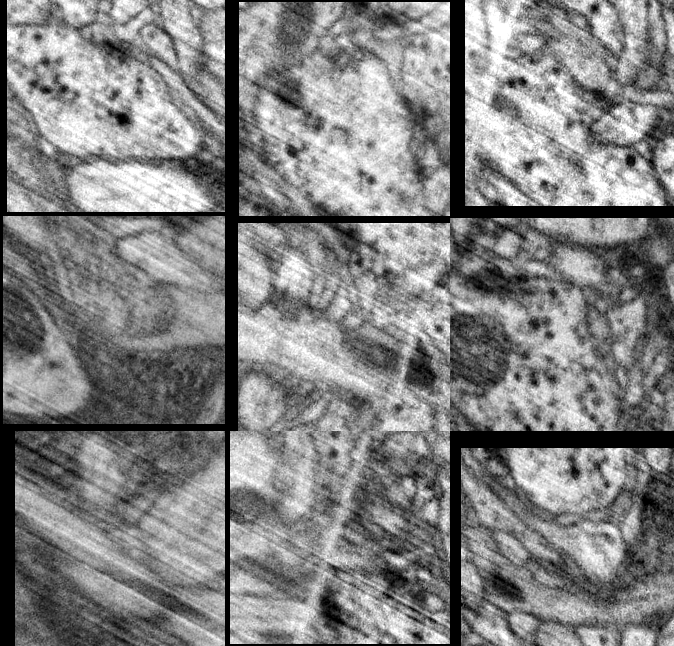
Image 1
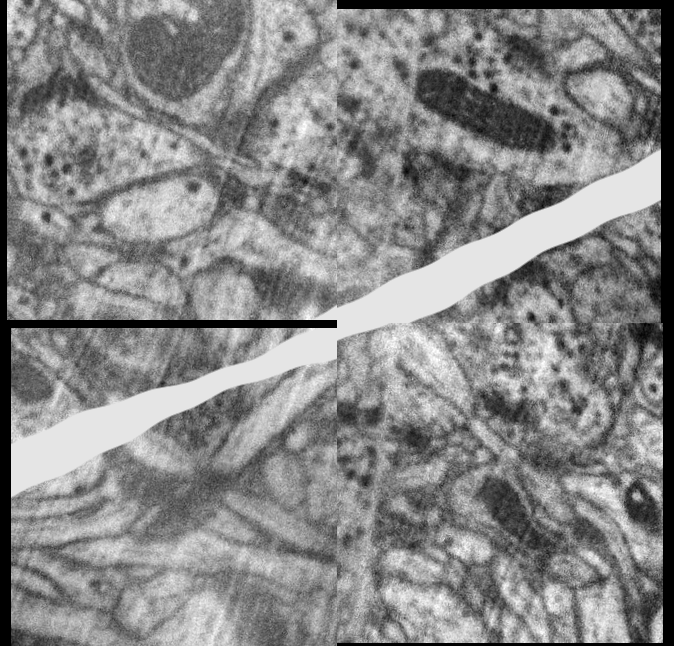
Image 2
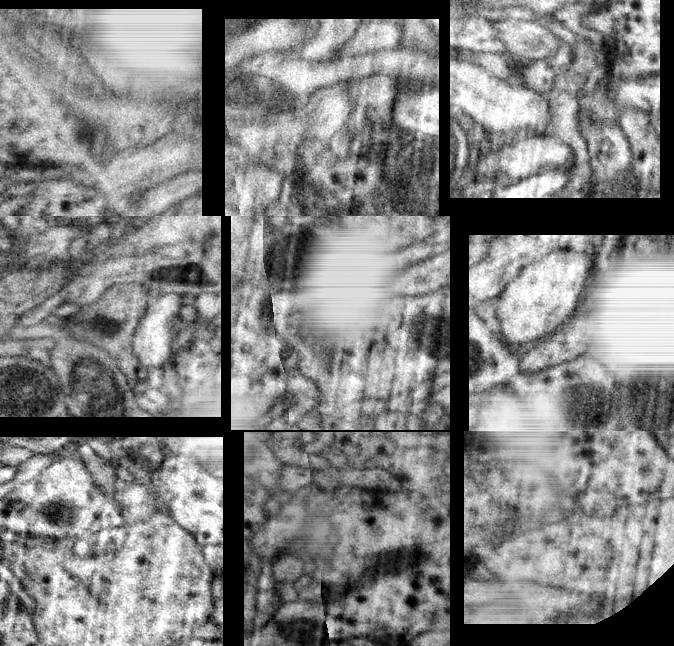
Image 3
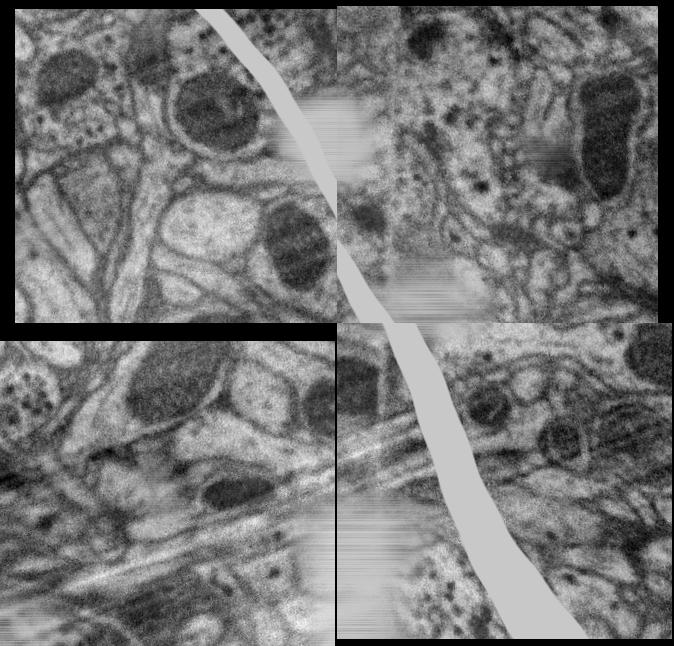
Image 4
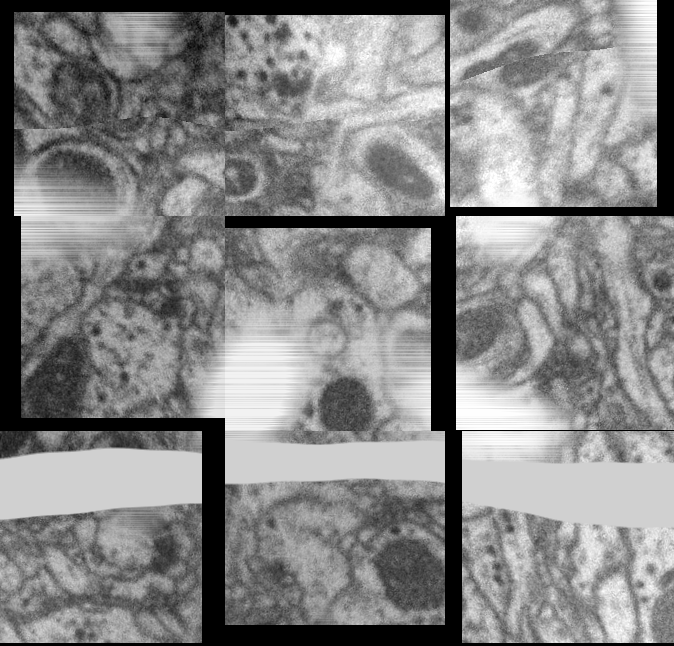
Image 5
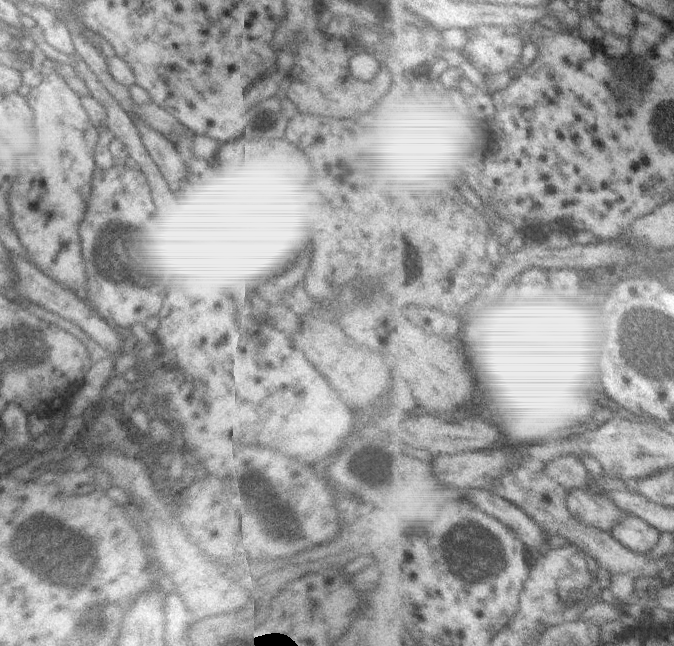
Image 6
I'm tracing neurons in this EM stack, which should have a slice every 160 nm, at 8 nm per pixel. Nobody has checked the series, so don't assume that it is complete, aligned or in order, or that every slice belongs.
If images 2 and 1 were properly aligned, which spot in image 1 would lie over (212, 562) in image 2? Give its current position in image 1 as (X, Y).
(168, 505)

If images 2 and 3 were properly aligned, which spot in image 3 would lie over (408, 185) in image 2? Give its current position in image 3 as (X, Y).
(384, 461)

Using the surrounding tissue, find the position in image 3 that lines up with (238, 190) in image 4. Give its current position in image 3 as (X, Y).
(528, 369)

